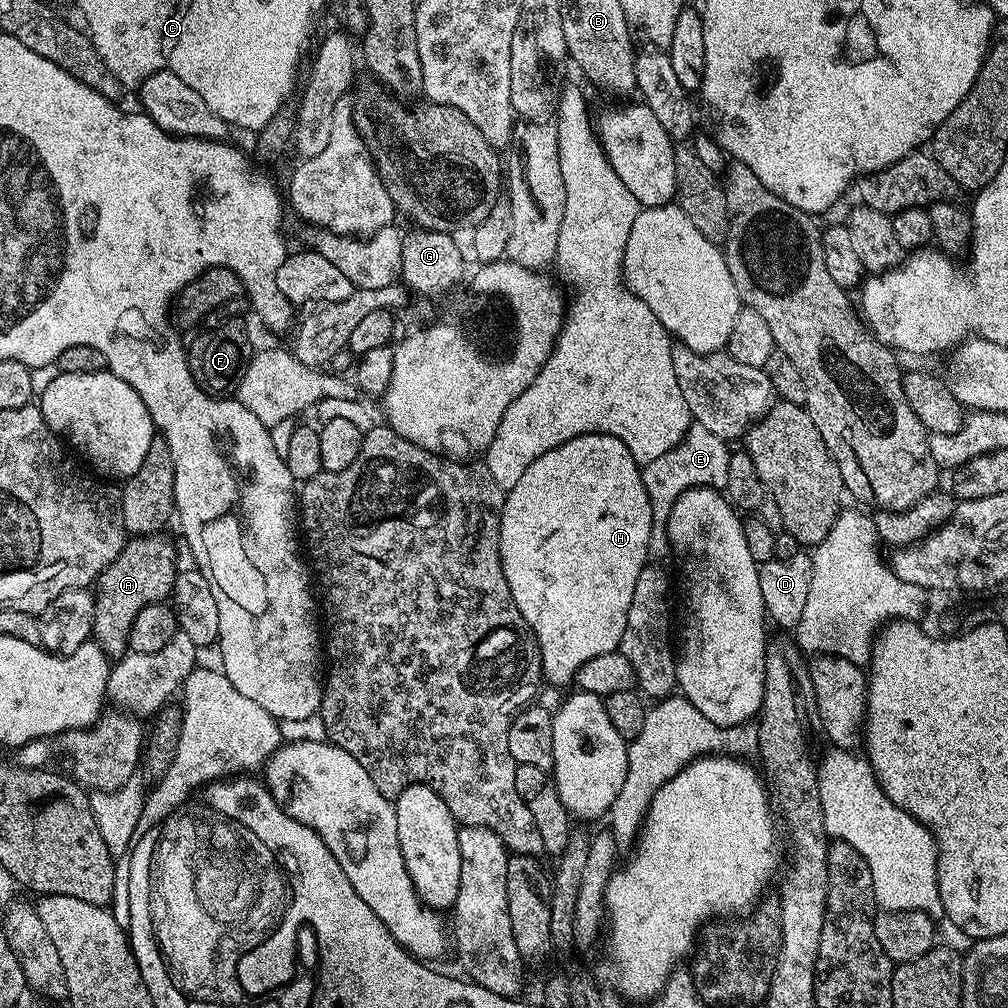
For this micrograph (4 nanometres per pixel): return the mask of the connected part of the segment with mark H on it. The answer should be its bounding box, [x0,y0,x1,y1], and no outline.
[500,434,651,685]

